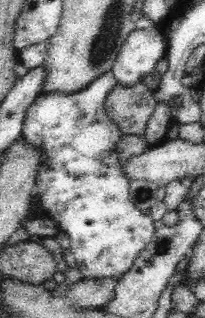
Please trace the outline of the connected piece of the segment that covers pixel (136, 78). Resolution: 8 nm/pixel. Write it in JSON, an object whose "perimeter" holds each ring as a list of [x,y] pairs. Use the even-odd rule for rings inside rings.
{"perimeter":[[[135,29],[129,33],[110,70],[119,85],[133,87],[156,70],[167,49],[168,40],[160,32]]]}

